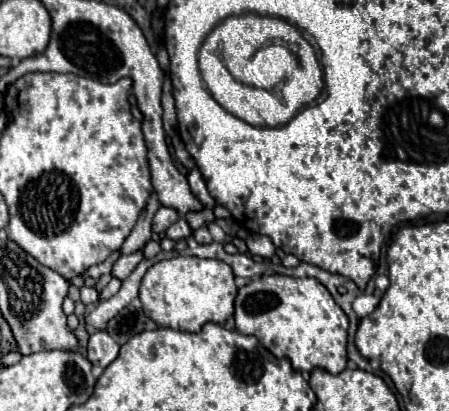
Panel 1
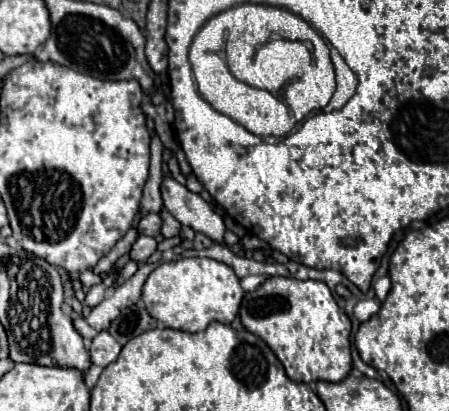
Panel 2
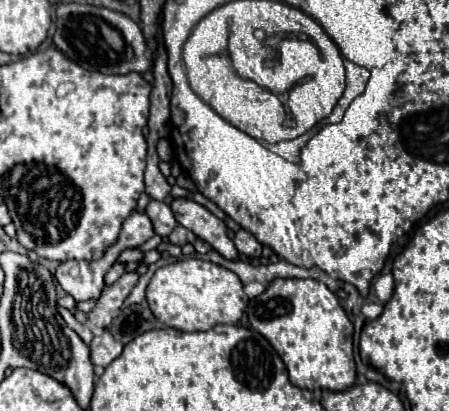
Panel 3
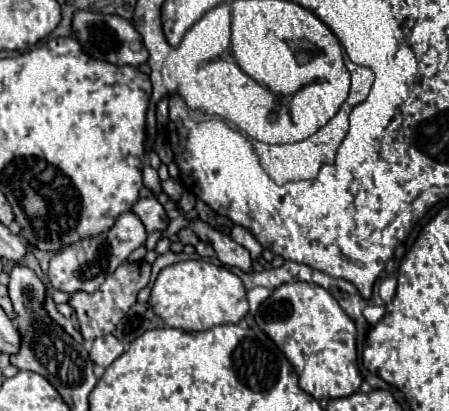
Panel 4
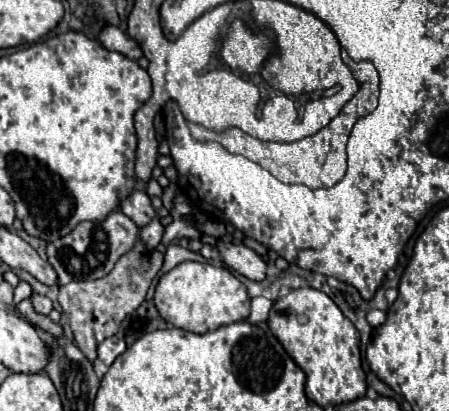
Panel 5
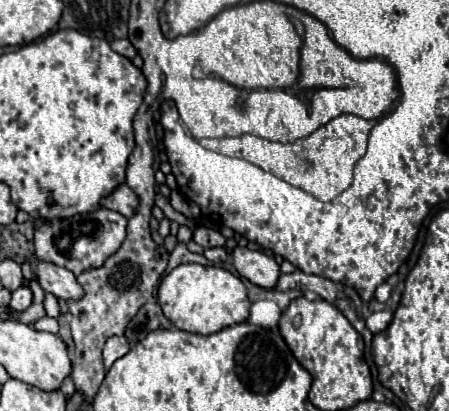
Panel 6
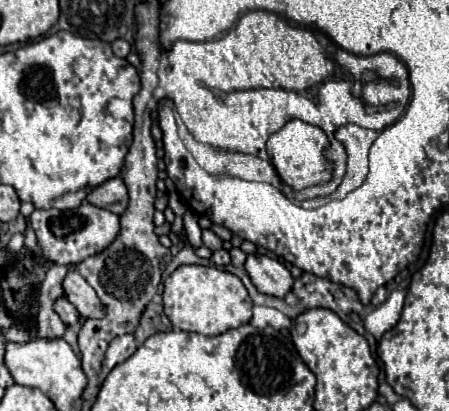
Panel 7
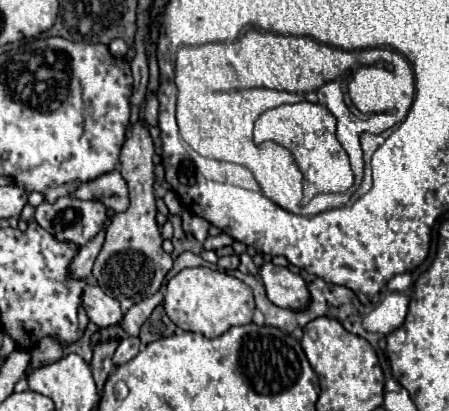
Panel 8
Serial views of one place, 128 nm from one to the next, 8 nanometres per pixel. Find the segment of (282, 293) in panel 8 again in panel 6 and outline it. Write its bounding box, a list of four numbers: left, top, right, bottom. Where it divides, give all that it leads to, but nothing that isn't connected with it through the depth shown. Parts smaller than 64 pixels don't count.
[234,248,280,290]

